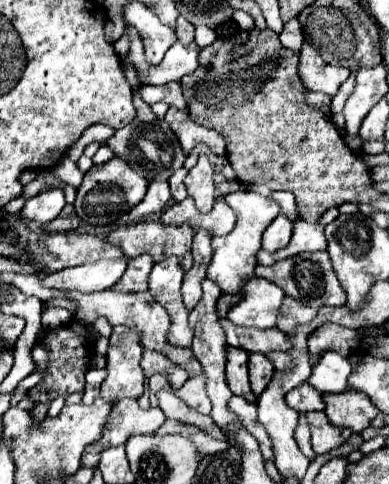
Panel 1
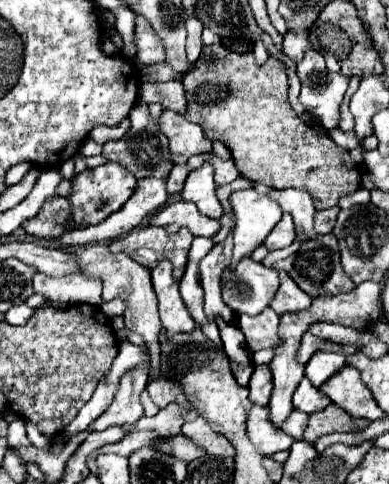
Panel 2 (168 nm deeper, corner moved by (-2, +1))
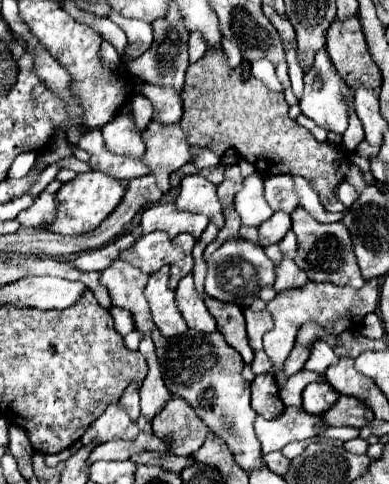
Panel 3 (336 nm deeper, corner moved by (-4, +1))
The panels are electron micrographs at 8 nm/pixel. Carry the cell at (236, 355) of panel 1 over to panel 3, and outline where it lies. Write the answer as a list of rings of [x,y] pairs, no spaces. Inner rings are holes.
[[[205,297],[205,305],[209,313],[217,321],[217,329],[223,333],[225,341],[237,349],[245,363],[253,361],[253,349],[247,345],[247,333],[245,333],[245,317],[239,305],[225,305],[223,301],[217,301],[213,297]]]

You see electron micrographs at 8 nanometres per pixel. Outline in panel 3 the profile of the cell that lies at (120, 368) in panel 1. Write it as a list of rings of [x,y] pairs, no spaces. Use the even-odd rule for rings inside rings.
[[[115,403],[109,405],[105,409],[105,413],[93,423],[89,425],[89,429],[85,431],[85,435],[81,437],[81,443],[105,443],[105,441],[113,441],[113,439],[125,439],[125,441],[133,441],[133,437],[137,437],[139,427],[137,423],[133,423],[129,419],[129,415],[125,413],[125,409]]]

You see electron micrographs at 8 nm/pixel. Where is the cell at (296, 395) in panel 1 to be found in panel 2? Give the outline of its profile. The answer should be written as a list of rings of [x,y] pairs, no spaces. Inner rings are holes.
[[[303,379],[299,383],[299,387],[295,389],[293,393],[293,407],[303,411],[303,413],[315,413],[315,411],[321,411],[329,405],[331,401],[319,391],[315,389],[307,379]]]

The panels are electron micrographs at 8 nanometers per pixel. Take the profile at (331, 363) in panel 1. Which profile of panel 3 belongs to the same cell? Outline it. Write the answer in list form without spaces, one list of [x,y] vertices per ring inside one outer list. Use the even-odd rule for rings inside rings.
[[[313,341],[311,343],[311,355],[309,355],[307,363],[305,363],[305,369],[323,375],[325,369],[329,365],[335,365],[337,361],[339,361],[339,357],[333,353],[333,347],[329,343],[325,343],[325,341]]]

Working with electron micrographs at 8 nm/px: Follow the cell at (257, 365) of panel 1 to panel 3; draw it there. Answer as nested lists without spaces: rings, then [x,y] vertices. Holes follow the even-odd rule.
[[[265,373],[265,375],[255,377],[255,381],[251,383],[251,407],[255,409],[257,415],[263,415],[263,417],[281,415],[285,405],[279,397],[279,389],[273,375]]]

